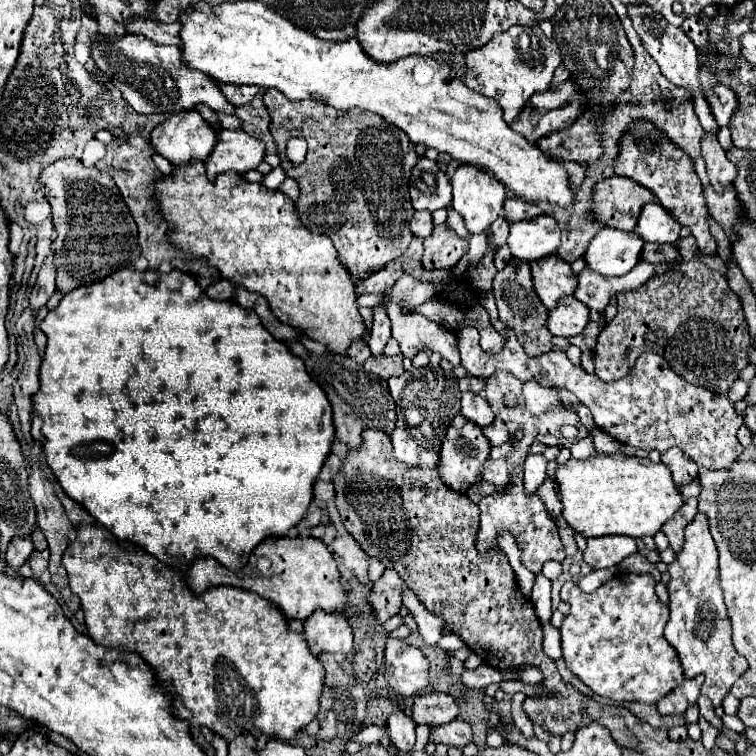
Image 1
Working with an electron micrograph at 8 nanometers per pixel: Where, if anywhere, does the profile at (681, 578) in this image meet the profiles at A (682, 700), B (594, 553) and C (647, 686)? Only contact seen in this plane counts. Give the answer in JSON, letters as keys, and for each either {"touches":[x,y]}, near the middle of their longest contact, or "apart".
{"A":{"touches":[702,683]},"B":"apart","C":{"touches":[671,644]}}

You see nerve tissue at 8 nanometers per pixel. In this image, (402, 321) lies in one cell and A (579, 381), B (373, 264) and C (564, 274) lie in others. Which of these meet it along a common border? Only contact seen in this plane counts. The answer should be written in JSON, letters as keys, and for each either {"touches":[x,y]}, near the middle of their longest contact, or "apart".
{"A":{"touches":[457,348]},"B":"apart","C":"apart"}

